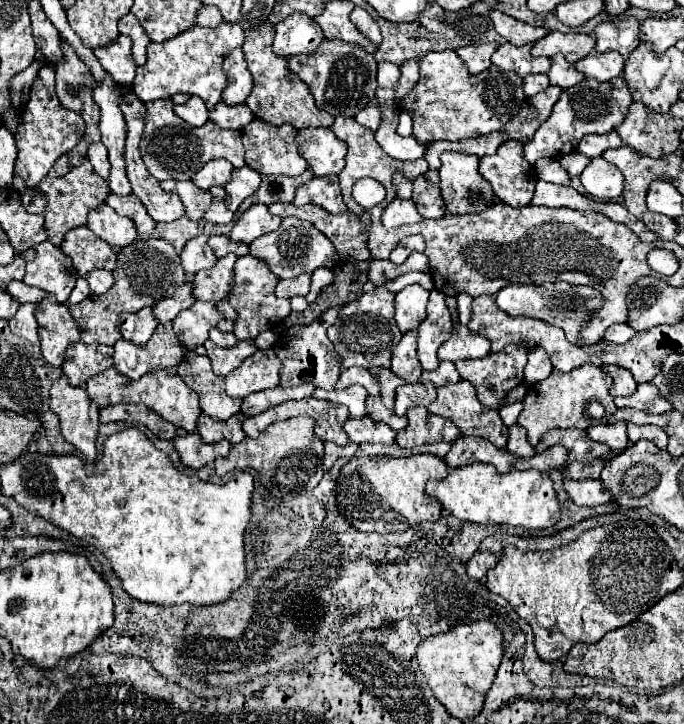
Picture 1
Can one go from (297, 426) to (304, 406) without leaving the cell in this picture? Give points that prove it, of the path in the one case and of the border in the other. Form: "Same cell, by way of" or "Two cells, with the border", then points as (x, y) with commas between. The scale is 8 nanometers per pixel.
Two cells, with the border (305, 414), (309, 415), (311, 418), (314, 418), (316, 435), (320, 439), (322, 439), (323, 442)

